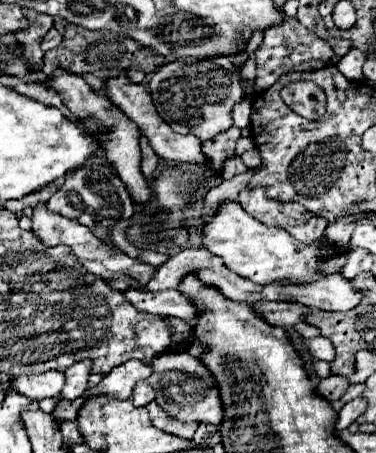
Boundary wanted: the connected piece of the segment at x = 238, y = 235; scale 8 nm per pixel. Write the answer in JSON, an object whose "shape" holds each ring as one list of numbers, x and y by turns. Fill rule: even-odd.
{"shape":[[224,202,224,206,220,206,216,214,204,224,202,246,212,254,220,256,232,272,258,284,274,280,308,282,312,278,336,274,348,258,348,254,344,254,344,258,328,258,328,262,320,262,316,258,316,250,320,250,318,242,314,242,312,246,298,244,296,238,292,238,284,228,262,224,260,220,252,218,238,202],[318,266,322,268,320,272,316,270]]}

